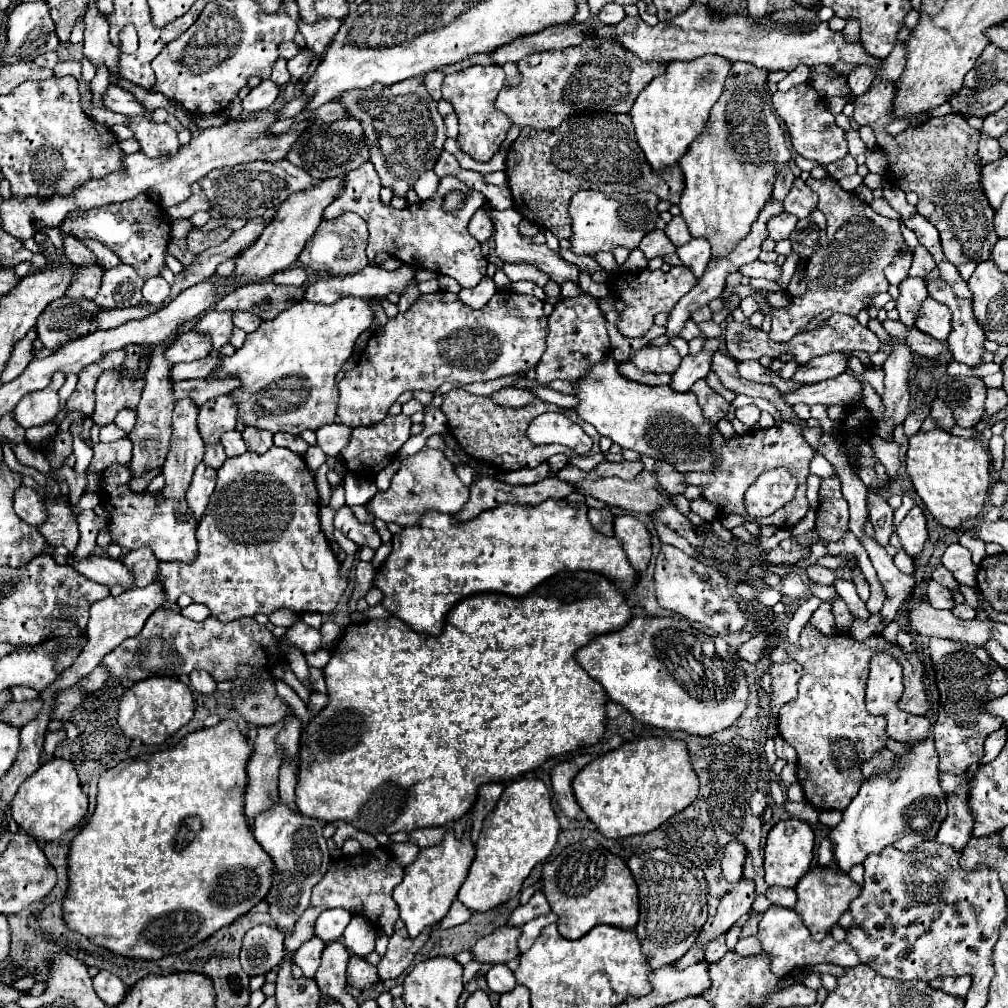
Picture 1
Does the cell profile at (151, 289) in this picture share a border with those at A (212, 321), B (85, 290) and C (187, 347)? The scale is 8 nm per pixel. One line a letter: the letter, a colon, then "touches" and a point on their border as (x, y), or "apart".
A: apart
B: apart
C: apart

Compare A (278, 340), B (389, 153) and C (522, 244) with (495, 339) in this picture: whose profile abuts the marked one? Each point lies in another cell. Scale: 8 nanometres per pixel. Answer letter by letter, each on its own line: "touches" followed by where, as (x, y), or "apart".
A: touches (338, 400)
B: apart
C: apart

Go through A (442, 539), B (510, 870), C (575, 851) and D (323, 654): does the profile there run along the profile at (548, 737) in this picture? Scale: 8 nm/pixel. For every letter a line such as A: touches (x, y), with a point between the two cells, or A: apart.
A: touches (508, 595)
B: touches (514, 779)
C: apart
D: touches (328, 660)

